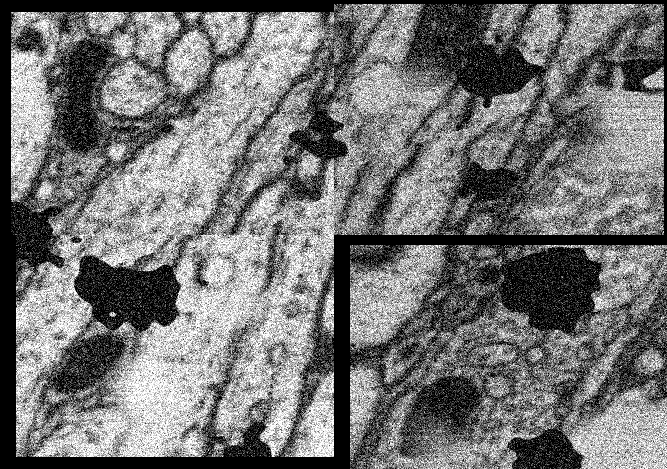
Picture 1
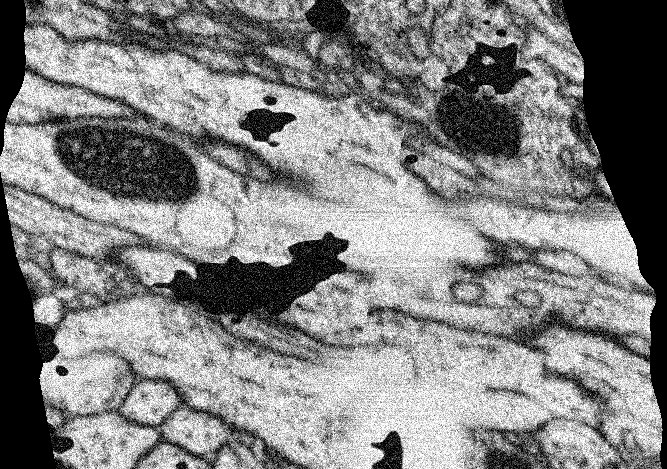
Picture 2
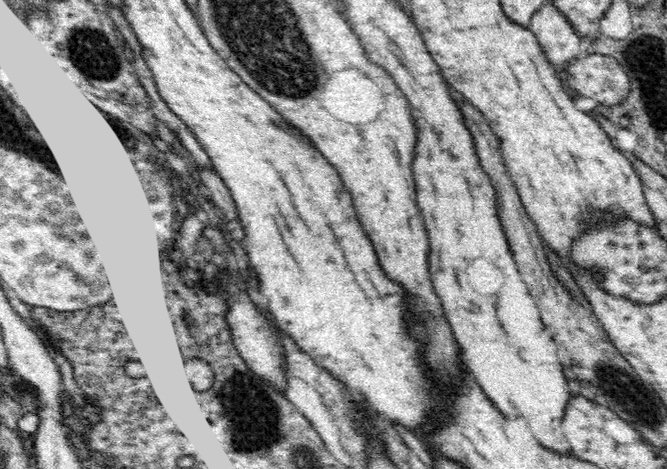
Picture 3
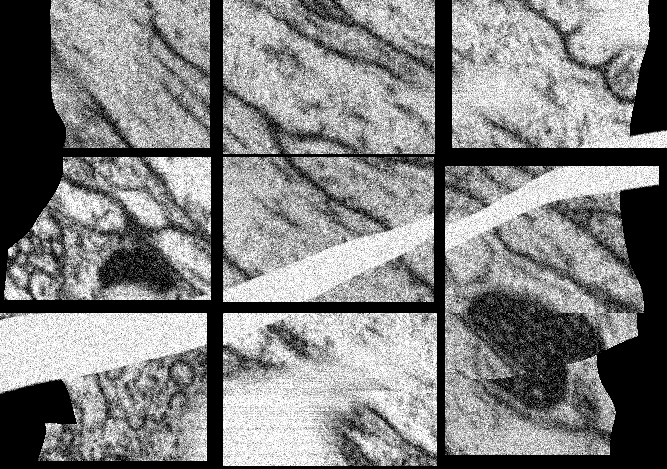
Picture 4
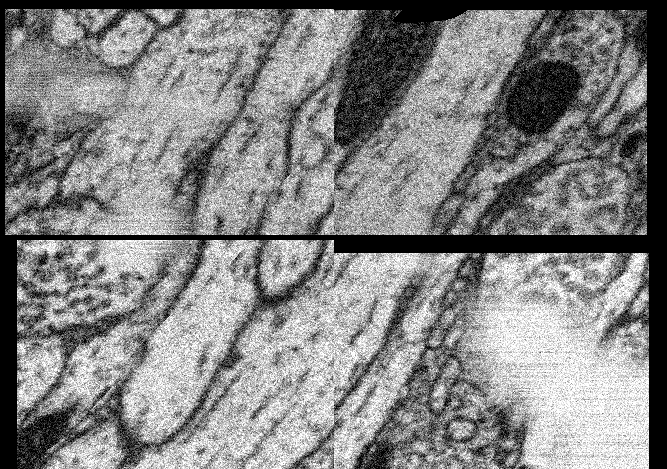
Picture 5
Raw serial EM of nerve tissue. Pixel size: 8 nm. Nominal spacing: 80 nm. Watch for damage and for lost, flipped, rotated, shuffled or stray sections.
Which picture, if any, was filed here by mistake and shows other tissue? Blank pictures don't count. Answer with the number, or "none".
none

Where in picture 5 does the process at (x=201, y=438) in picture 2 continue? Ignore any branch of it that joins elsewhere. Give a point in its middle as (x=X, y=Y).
(x=125, y=38)

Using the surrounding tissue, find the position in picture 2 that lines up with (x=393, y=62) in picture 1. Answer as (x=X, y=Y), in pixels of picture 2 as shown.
(x=166, y=203)

